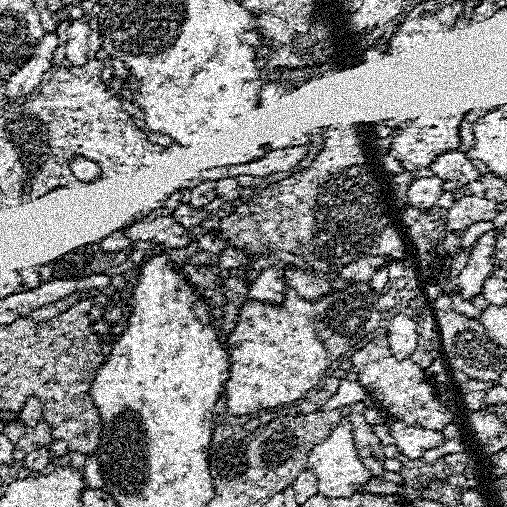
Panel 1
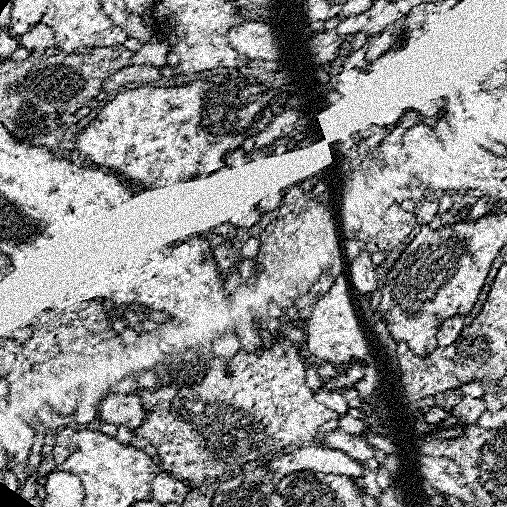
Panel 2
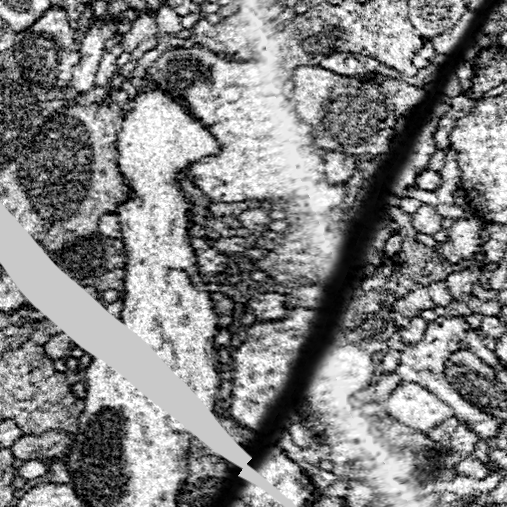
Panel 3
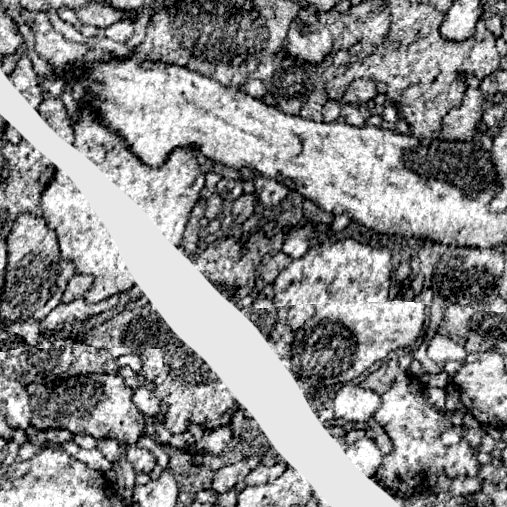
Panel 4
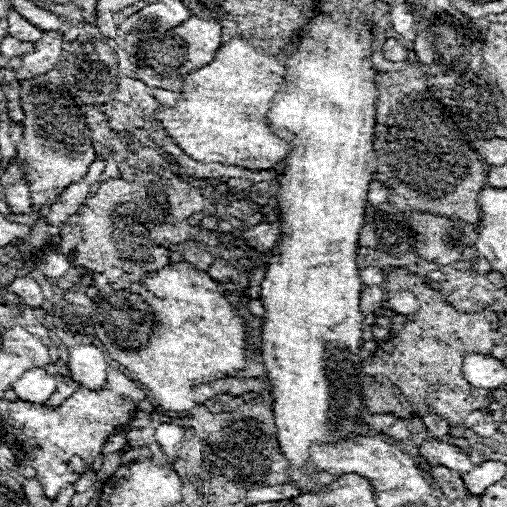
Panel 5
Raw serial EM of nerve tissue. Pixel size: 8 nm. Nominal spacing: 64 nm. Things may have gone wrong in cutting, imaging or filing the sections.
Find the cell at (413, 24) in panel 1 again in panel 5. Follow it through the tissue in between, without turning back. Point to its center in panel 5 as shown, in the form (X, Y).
(56, 151)

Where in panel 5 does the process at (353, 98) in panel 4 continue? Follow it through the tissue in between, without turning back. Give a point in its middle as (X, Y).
(400, 303)

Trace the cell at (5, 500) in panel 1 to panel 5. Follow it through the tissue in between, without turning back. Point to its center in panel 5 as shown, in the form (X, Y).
(394, 477)

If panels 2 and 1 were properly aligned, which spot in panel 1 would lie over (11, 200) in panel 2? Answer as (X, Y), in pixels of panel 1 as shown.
(150, 434)

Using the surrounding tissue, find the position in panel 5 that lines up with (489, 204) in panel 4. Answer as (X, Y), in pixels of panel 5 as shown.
(320, 450)

